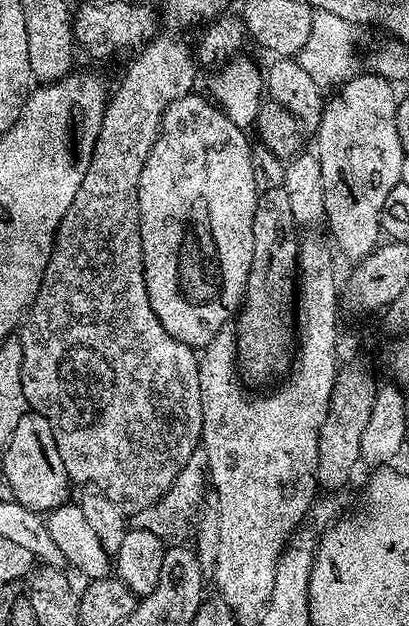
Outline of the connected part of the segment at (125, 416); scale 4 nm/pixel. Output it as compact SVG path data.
M161 33L152 39L135 55L136 58L124 70L120 78L120 87L114 90L104 113L102 128L94 146L94 156L90 160L90 168L78 190L74 204L70 206L58 232L56 244L52 249L52 260L44 273L44 287L36 297L32 309L28 311L18 330L18 341L22 344L24 353L24 395L29 407L35 413L46 416L54 428L54 440L58 444L58 453L62 455L62 464L66 464L66 472L73 483L88 482L89 487L95 488L104 497L111 500L125 512L137 510L143 512L159 500L170 489L182 468L190 460L190 456L197 453L202 442L202 388L200 387L200 363L198 354L193 347L185 342L179 342L162 326L162 320L154 312L147 292L146 276L144 275L144 253L142 252L142 232L140 231L140 209L138 208L138 184L142 180L142 168L150 156L150 148L158 140L158 132L162 124L162 116L174 100L193 93L196 82L198 62L180 42L172 42L168 34Z

